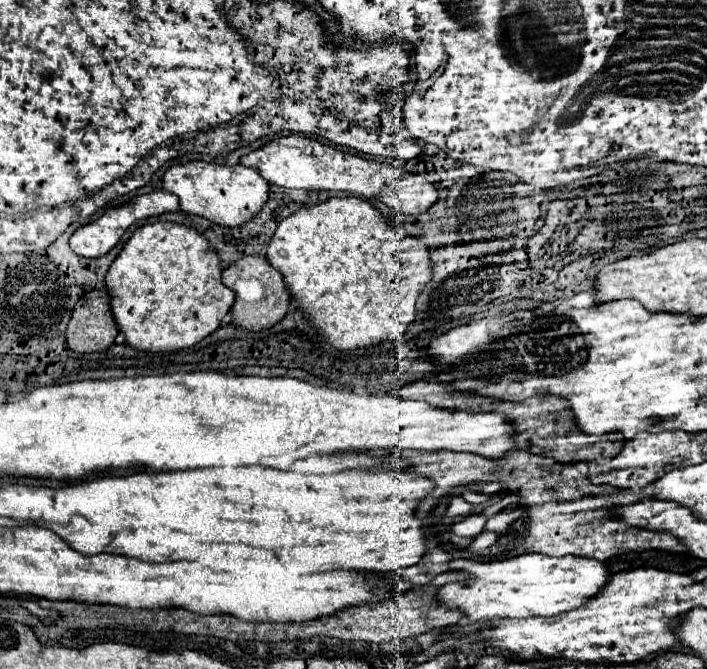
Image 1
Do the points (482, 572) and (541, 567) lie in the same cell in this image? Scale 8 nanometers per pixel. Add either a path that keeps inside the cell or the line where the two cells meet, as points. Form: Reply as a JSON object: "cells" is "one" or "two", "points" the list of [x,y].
{"cells":"one","points":[[530,575]]}

